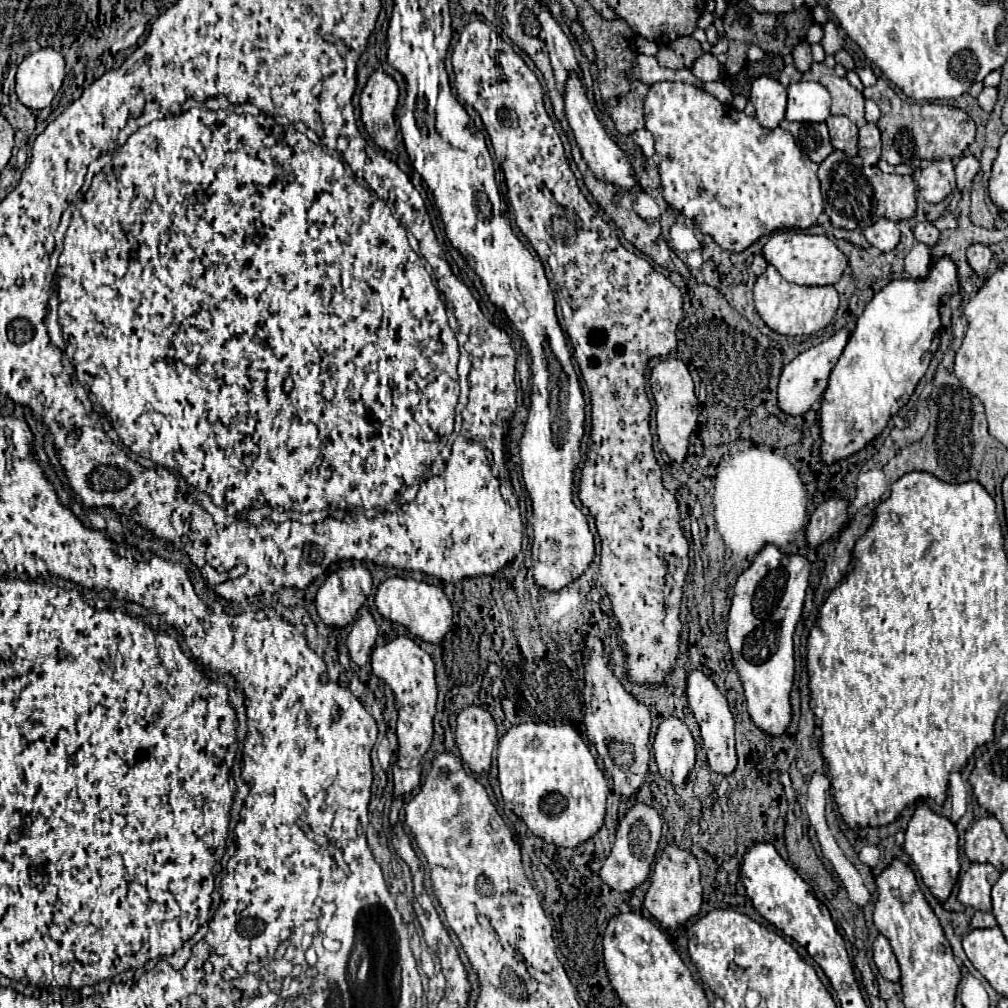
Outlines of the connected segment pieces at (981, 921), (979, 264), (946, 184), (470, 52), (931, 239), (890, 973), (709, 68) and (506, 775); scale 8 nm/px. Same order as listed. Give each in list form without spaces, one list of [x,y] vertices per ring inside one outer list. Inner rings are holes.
[[[975,912],[971,924],[973,924],[973,928],[993,928],[997,924],[997,920],[991,912]]]
[[[973,244],[967,248],[967,260],[969,260],[969,266],[981,276],[985,278],[989,274],[989,262],[993,258],[993,252],[989,250],[989,246],[983,246],[983,244]]]
[[[935,160],[927,168],[921,170],[921,176],[917,180],[919,194],[931,202],[937,204],[945,200],[955,190],[955,166],[953,162],[947,160]]]
[[[475,20],[475,22],[469,22],[463,28],[461,38],[459,38],[457,46],[453,48],[451,62],[453,62],[453,72],[455,72],[457,94],[463,98],[465,104],[473,106],[479,112],[479,116],[481,116],[481,120],[485,124],[485,130],[487,130],[487,134],[491,138],[491,146],[493,146],[495,158],[497,158],[497,162],[501,164],[501,168],[505,172],[508,199],[512,209],[515,210],[515,222],[517,222],[519,230],[531,242],[531,246],[535,248],[535,252],[539,254],[539,258],[545,264],[549,264],[557,286],[565,288],[569,292],[569,300],[567,300],[567,304],[561,304],[561,308],[563,308],[569,340],[573,342],[573,356],[575,356],[575,360],[577,360],[577,364],[581,368],[583,380],[585,380],[585,384],[587,384],[587,388],[591,392],[591,440],[595,442],[595,462],[583,466],[585,472],[581,472],[581,480],[579,480],[579,498],[581,498],[583,506],[587,506],[589,512],[591,512],[591,516],[595,518],[597,534],[601,538],[599,576],[601,576],[601,584],[603,584],[603,588],[605,588],[605,592],[607,592],[607,596],[611,600],[613,614],[619,620],[619,640],[623,640],[623,648],[627,652],[627,670],[629,670],[629,676],[637,684],[649,682],[653,686],[661,686],[667,680],[667,676],[671,672],[671,666],[673,666],[673,662],[677,660],[677,654],[679,654],[679,632],[681,632],[679,602],[681,602],[681,592],[683,592],[681,588],[683,588],[683,582],[685,582],[685,574],[687,574],[687,568],[689,568],[689,544],[687,544],[687,540],[685,540],[685,536],[681,532],[681,526],[679,526],[677,500],[663,488],[663,484],[661,484],[661,468],[657,466],[657,460],[653,456],[653,448],[651,448],[653,438],[651,438],[651,432],[649,432],[651,404],[649,404],[647,394],[645,394],[645,376],[643,374],[645,374],[645,366],[647,366],[649,358],[653,358],[653,356],[667,356],[677,346],[675,330],[677,330],[679,320],[683,318],[681,292],[663,274],[659,274],[645,258],[641,258],[641,256],[625,250],[623,244],[619,242],[615,230],[597,214],[597,210],[589,204],[589,200],[585,198],[585,194],[579,190],[575,174],[571,172],[569,162],[565,158],[561,138],[559,138],[559,134],[557,134],[557,130],[555,130],[549,114],[545,112],[541,84],[539,84],[537,76],[529,70],[529,66],[523,62],[523,58],[513,52],[511,44],[507,44],[499,34],[495,34],[485,22]]]
[[[919,222],[917,226],[915,226],[915,238],[919,240],[919,242],[923,242],[923,244],[927,244],[927,246],[933,246],[933,244],[937,244],[937,240],[939,240],[939,230],[931,224],[931,222]]]
[[[877,936],[873,942],[873,960],[879,968],[879,974],[889,982],[899,982],[899,964],[885,936]]]
[[[704,53],[690,68],[693,74],[703,82],[715,82],[721,78],[721,64],[714,55]]]
[[[537,722],[513,726],[499,740],[497,762],[503,802],[535,836],[557,846],[575,848],[603,826],[609,794],[607,778],[597,768],[583,738],[571,726]]]

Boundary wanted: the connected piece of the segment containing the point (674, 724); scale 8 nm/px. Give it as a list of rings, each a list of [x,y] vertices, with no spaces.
[[[677,716],[665,718],[655,734],[653,750],[661,776],[681,786],[695,764],[695,742],[689,726]]]

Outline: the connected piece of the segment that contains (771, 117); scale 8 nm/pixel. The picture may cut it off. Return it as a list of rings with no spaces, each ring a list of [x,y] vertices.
[[[761,76],[753,82],[751,104],[755,106],[757,120],[763,128],[773,130],[779,126],[779,122],[785,118],[785,102],[787,102],[787,90],[783,84],[779,84],[773,78]]]

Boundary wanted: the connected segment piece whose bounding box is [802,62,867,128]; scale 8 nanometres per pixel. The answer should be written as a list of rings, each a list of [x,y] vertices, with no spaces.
[[[813,62],[811,70],[803,73],[802,78],[807,81],[819,82],[829,90],[829,94],[833,98],[831,114],[847,116],[851,122],[857,124],[857,128],[867,124],[867,120],[863,118],[865,98],[861,92],[857,92],[847,82],[847,78],[839,78],[831,68],[827,68],[825,64],[819,64],[819,62]]]

